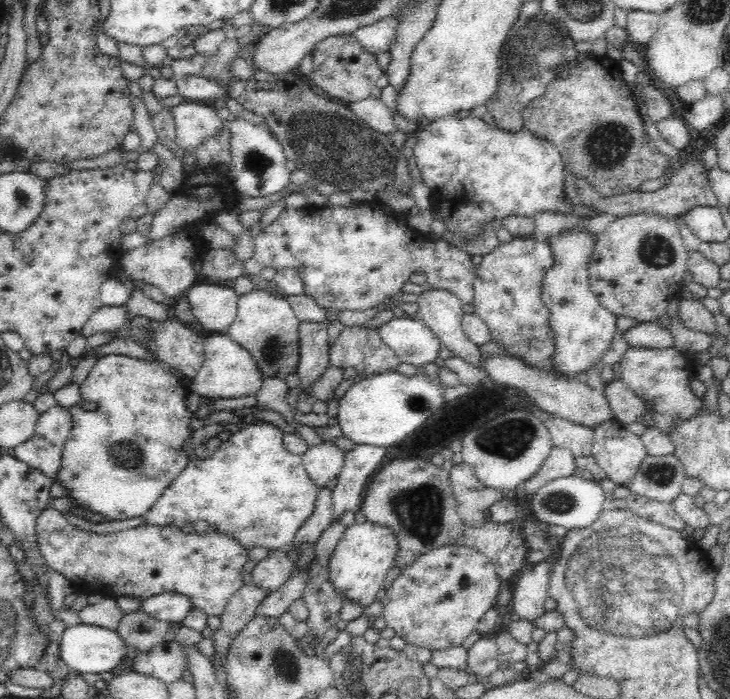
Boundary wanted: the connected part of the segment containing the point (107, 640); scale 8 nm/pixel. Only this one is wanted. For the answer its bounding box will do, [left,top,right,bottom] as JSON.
[60,623,128,674]

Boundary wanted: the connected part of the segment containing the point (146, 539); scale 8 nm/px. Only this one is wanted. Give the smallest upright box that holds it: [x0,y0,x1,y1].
[35,506,249,616]

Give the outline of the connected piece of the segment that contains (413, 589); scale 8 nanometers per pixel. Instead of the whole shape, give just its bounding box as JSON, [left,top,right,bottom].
[382,545,502,650]

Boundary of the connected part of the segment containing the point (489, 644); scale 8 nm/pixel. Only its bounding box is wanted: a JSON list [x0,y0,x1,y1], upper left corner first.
[466,636,504,676]

